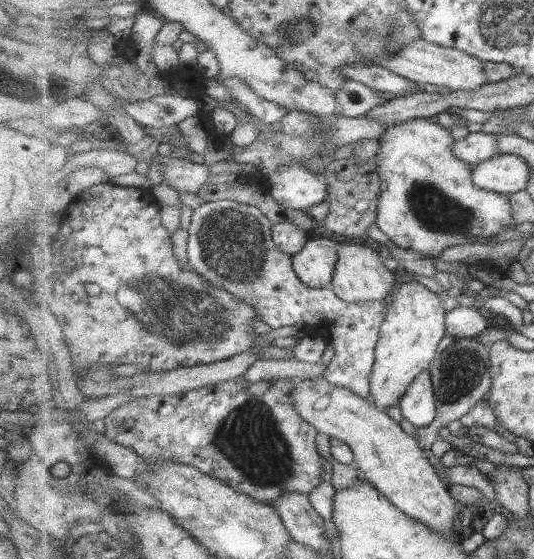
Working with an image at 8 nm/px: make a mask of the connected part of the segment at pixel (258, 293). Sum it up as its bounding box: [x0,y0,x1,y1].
[186,200,391,404]

